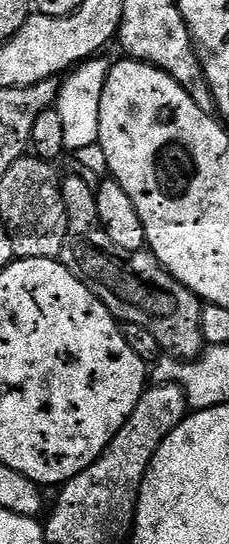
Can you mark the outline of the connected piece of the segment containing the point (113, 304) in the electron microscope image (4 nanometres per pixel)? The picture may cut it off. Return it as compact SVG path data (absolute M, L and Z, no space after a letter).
M68 174L63 177L62 187L68 211L68 225L66 226L66 242L58 257L60 263L66 266L66 270L70 270L70 274L74 274L83 284L87 284L88 289L103 302L106 310L116 317L117 321L124 324L137 324L150 330L150 334L158 338L161 349L167 355L174 356L178 360L196 359L206 347L204 336L200 332L200 309L202 307L200 297L186 286L179 284L158 262L158 258L151 250L127 252L114 246L114 242L110 242L98 218L96 188L89 181L80 176Z

